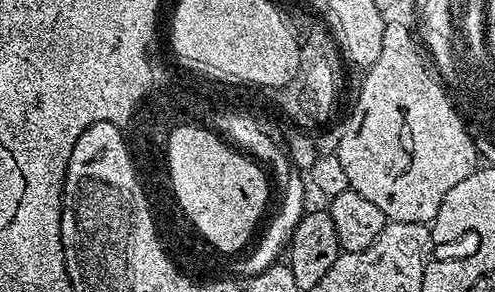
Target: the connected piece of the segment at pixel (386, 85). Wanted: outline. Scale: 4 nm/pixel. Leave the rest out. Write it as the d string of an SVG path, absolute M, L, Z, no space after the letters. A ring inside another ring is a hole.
M387 23L385 37L381 37L381 53L377 61L366 68L364 75L367 76L363 79L359 100L343 132L337 135L337 154L349 177L349 188L373 201L390 222L430 224L437 217L437 209L441 209L441 201L445 201L449 189L476 171L474 141L470 135L464 135L460 126L464 119L459 115L452 96L447 96L448 88L433 70L420 40L411 36L405 24Z

